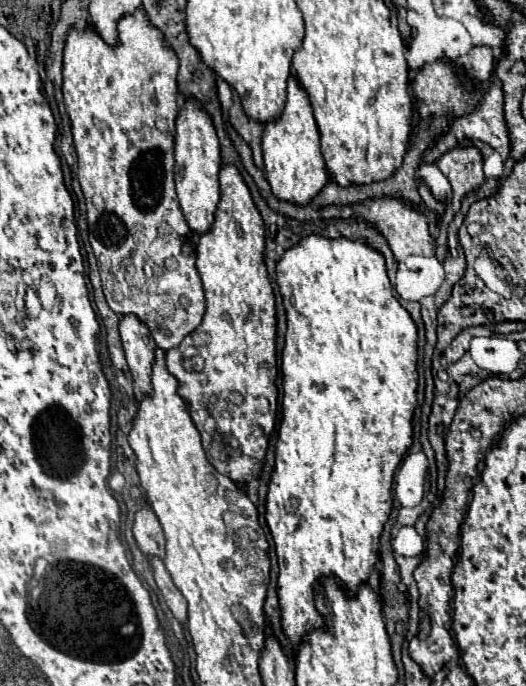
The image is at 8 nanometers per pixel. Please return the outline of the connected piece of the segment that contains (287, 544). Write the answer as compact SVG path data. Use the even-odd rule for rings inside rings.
M318 234L304 236L298 244L290 246L276 264L276 282L280 288L280 294L284 296L284 308L286 308L286 346L282 350L282 388L284 388L284 400L282 400L282 422L278 430L278 442L276 442L276 466L274 474L268 486L268 502L266 502L266 520L270 526L270 532L276 542L276 554L278 554L278 596L282 606L282 626L290 640L290 646L296 650L302 642L302 636L314 628L324 626L324 618L318 614L314 606L314 582L322 576L336 574L348 588L348 594L354 596L358 586L362 582L368 582L370 568L378 560L378 540L384 528L384 522L390 516L392 510L392 480L394 470L398 468L402 456L412 444L412 416L416 408L416 388L418 388L418 330L412 320L412 316L406 312L406 308L400 306L400 302L392 294L392 286L386 274L386 262L384 256L374 250L366 240L350 240L350 238L326 238Z

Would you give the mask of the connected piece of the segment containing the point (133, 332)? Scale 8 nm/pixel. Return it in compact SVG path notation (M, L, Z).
M120 316L120 338L122 348L134 376L134 382L140 386L144 394L150 392L150 376L152 376L152 362L154 362L154 338L146 324L138 320L138 316Z

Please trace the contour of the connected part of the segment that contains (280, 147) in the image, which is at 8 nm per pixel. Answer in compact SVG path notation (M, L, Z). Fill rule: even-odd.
M294 72L288 78L288 98L282 114L264 124L262 152L264 152L266 180L270 182L274 196L280 200L288 200L304 206L328 182L328 170L320 152L320 136L312 114L312 106L306 90L298 84Z

